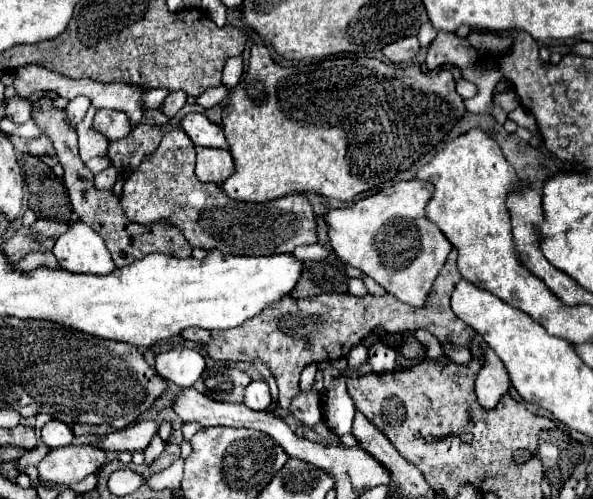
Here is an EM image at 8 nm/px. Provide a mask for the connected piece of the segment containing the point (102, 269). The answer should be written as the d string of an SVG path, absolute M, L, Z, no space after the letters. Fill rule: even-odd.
M74 223L54 245L60 267L70 273L108 275L116 269L102 237L86 223Z

